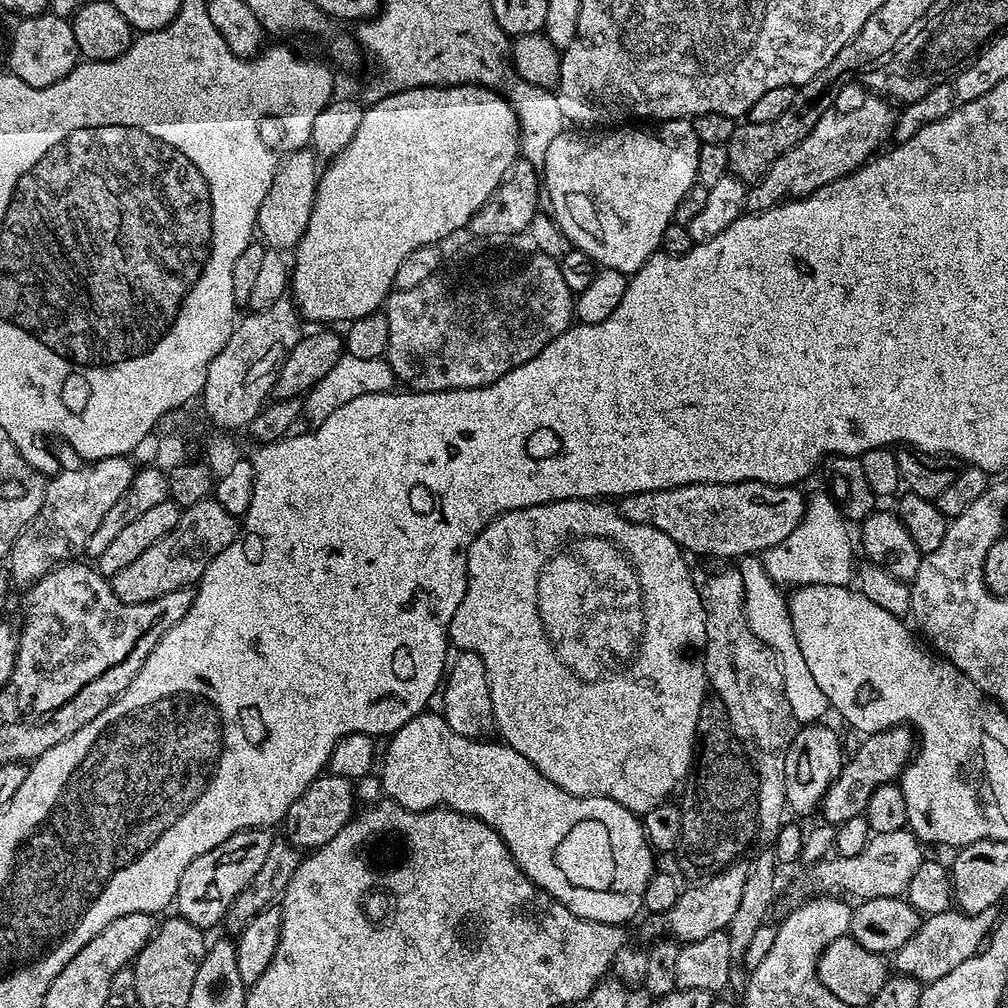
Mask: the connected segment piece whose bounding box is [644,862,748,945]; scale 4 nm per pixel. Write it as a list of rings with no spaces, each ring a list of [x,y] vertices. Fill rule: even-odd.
[[[737,862],[729,864],[727,868],[719,869],[715,874],[709,875],[701,884],[693,888],[685,887],[681,891],[678,902],[670,910],[651,917],[652,920],[645,926],[644,932],[648,936],[660,936],[663,932],[669,932],[674,939],[680,940],[681,945],[690,942],[698,942],[698,938],[707,938],[715,932],[727,929],[730,918],[738,911],[738,901],[742,898],[742,890],[746,887],[746,874],[748,864]]]

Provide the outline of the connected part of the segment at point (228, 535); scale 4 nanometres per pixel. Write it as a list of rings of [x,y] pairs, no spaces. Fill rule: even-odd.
[[[214,498],[202,499],[181,511],[178,526],[174,526],[166,538],[154,542],[154,546],[130,562],[130,566],[110,577],[114,594],[121,604],[145,604],[179,588],[192,588],[202,578],[206,566],[210,566],[212,559],[222,554],[222,550],[229,548],[237,535],[237,517],[222,510]]]

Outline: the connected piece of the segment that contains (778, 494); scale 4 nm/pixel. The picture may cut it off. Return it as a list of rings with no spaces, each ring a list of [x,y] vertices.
[[[743,480],[742,482],[734,482],[733,484],[683,484],[677,488],[635,492],[634,494],[625,496],[619,501],[618,511],[621,516],[626,517],[630,522],[634,522],[635,524],[649,524],[658,530],[662,530],[662,534],[666,534],[675,544],[679,544],[680,547],[684,549],[685,553],[693,554],[692,552],[697,552],[700,556],[736,556],[735,558],[743,558],[762,554],[767,548],[778,546],[778,542],[782,542],[782,538],[787,538],[789,534],[794,534],[798,522],[804,520],[806,496],[805,493],[800,493],[800,490],[801,489],[796,486],[767,484],[766,482],[758,482],[757,480]]]

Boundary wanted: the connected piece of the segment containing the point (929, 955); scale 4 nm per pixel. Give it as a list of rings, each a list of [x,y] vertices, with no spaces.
[[[949,910],[942,914],[927,917],[920,929],[894,953],[894,968],[897,973],[913,976],[921,982],[931,982],[948,976],[950,970],[962,966],[962,962],[972,959],[985,947],[998,916],[995,911],[979,912],[970,915],[968,912]]]

